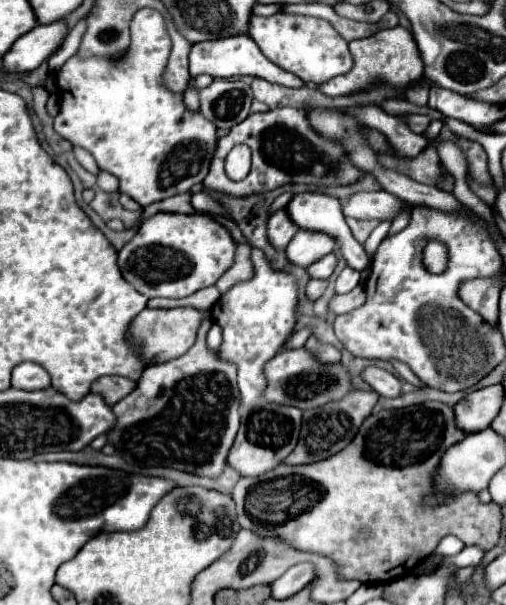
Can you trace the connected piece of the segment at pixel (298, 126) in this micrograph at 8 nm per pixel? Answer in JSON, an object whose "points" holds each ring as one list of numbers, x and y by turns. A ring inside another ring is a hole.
{"points":[[274,108,262,114,250,114,244,122,236,124,230,134,218,140,218,148,214,152,210,174,204,178,204,186,226,192,232,196,250,196,258,192,274,190,288,182,306,182,316,186,336,186,336,184,352,184,360,176,364,176,358,168,354,168,340,146,332,142,324,142,308,124,304,110,296,108],[236,144,246,144,252,150,252,168,250,174,234,182,224,172,224,158]]}

